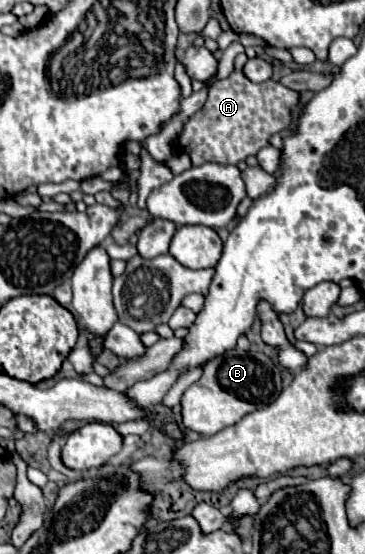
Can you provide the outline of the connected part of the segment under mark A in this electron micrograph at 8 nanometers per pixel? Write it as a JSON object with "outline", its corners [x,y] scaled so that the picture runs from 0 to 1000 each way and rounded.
{"outline":[[[671,96],[649,99],[644,128],[622,143],[589,146],[573,161],[567,186],[501,222],[501,233],[479,251],[479,265],[485,273],[518,280],[529,298],[573,291],[649,298],[682,280],[704,280],[721,265],[737,265],[742,244],[797,226],[797,200],[819,186],[819,168],[748,143],[726,150],[682,146],[666,139],[671,110]]]}

